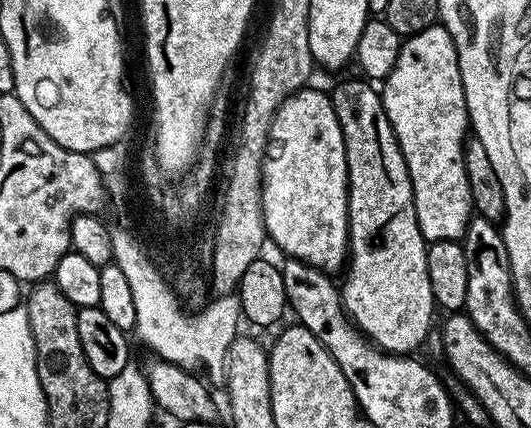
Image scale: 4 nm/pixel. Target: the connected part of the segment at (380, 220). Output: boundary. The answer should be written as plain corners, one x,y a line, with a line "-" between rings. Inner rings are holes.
358,79
359,80
347,80
344,82
344,84
337,85
335,89
330,89
329,92
331,105
333,106
333,110
337,114
337,122
339,123
341,130
343,131
343,141
345,142
345,158
347,159
347,239
349,241
349,259
345,265
345,273
347,272
347,277
344,278
343,284
341,280
343,309
346,310
347,315
350,316
352,324
354,324
355,327
358,328
359,331
362,332
363,335
366,336
367,339
375,345
375,347
381,348
384,352
389,352
392,354
415,354
418,353
415,351
417,351
418,348
426,342
427,335
429,335
431,332
431,315
433,315
434,312
437,312
437,305
435,303
435,299
433,298
433,286
429,286
429,270
427,269
428,241
424,240
423,235
421,234
421,226
417,222
417,210
415,209
415,199
413,198
413,186
411,185
411,179
409,178
409,170
405,166
405,158
401,154
399,143
397,142
397,138
395,137
395,131
393,130
393,126
391,125
389,118
387,117
387,111
385,110
385,106
383,105
383,98
380,89
376,87
374,83
368,82
366,79

